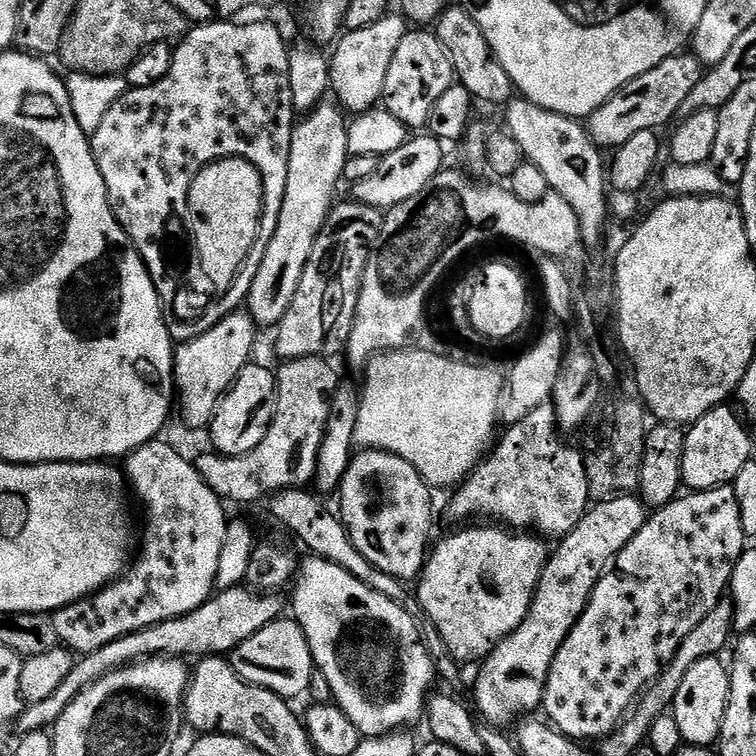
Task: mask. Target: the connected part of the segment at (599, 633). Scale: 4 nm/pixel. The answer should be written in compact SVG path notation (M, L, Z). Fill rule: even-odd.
M731 484L705 492L689 491L665 508L655 509L645 519L642 530L638 530L636 537L617 554L598 586L594 586L574 630L570 630L566 642L562 642L550 666L544 691L542 712L545 712L547 723L577 742L599 741L616 731L644 689L663 674L665 666L674 654L678 654L682 638L686 638L686 634L690 634L690 630L694 630L694 626L698 626L698 622L725 599L734 566L744 551L746 537L738 498Z

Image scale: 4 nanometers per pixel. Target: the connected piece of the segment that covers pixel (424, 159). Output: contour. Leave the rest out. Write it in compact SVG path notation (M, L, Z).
M427 134L420 135L417 140L408 138L393 153L379 157L378 170L374 170L374 174L370 174L370 178L362 178L362 182L354 185L355 203L367 208L387 210L406 202L406 198L414 198L414 194L422 194L422 190L426 190L426 186L431 184L432 179L440 175L442 171L440 163L444 160L445 149L440 141Z

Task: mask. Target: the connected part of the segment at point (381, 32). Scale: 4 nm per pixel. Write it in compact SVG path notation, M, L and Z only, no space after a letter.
M386 14L374 26L366 30L354 30L341 35L336 49L328 60L328 87L335 103L345 113L361 114L370 112L381 103L386 82L386 70L390 70L390 58L406 35L406 22L401 16Z

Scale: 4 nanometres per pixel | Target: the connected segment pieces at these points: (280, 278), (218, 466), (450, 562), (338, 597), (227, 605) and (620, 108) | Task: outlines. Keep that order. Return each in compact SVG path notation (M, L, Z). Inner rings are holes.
M324 102L305 115L301 124L299 121L293 127L286 198L282 202L282 214L278 214L278 230L274 230L274 238L270 238L270 246L266 246L266 258L262 258L262 266L258 266L258 274L251 277L249 284L252 285L248 288L246 311L261 329L271 329L279 324L286 310L290 310L290 302L294 302L298 282L302 282L304 267L310 258L310 250L337 199L336 187L342 184L349 158L349 125L340 116L341 111L335 103Z
M311 356L301 360L289 360L279 365L281 368L276 372L276 409L266 430L266 438L262 438L262 442L258 442L254 450L244 456L221 456L208 450L205 456L195 457L198 474L216 496L229 505L252 504L263 496L271 498L288 488L307 489L315 481L318 450L322 450L322 438L326 434L326 422L330 418L332 396L336 393L338 383L335 370L328 364L331 363L327 359Z
M464 526L461 532L456 532L453 536L448 536L440 545L431 549L430 555L425 559L424 570L418 577L418 583L414 588L414 599L420 605L423 619L434 622L434 626L438 626L438 634L442 634L442 642L446 642L446 650L458 662L464 660L483 661L491 652L498 647L506 637L514 630L518 630L518 626L526 618L526 614L532 605L532 595L536 593L538 582L542 578L542 570L548 564L550 548L547 548L545 541L536 534L525 534L520 530L509 530L504 526L488 526L492 528L468 528L472 526Z
M308 558L301 568L299 565L291 592L291 615L306 634L315 671L326 678L326 686L330 686L336 707L350 718L350 722L354 722L361 737L399 732L425 715L428 698L433 691L432 683L438 680L438 673L436 663L424 644L417 617L410 615L403 604L386 598L386 594L370 590L370 586L358 578L346 574L342 566L319 558Z
M247 586L226 588L217 591L198 610L185 616L179 616L166 622L158 622L149 628L138 630L134 634L126 634L110 646L102 646L102 650L83 653L73 663L70 674L66 674L62 686L50 694L50 698L42 698L42 702L28 704L22 714L14 722L17 733L43 732L51 729L62 718L62 714L76 698L94 682L98 682L106 674L119 668L126 668L138 660L146 660L154 656L165 658L203 658L206 656L224 656L232 653L246 638L258 634L262 626L274 622L281 615L280 604L275 595L253 592Z
M671 56L666 62L654 66L654 70L646 70L646 74L622 86L605 104L598 106L586 120L588 137L601 150L615 150L630 142L634 134L642 134L642 130L656 132L663 124L671 125L680 116L682 102L701 78L702 65L695 56Z

